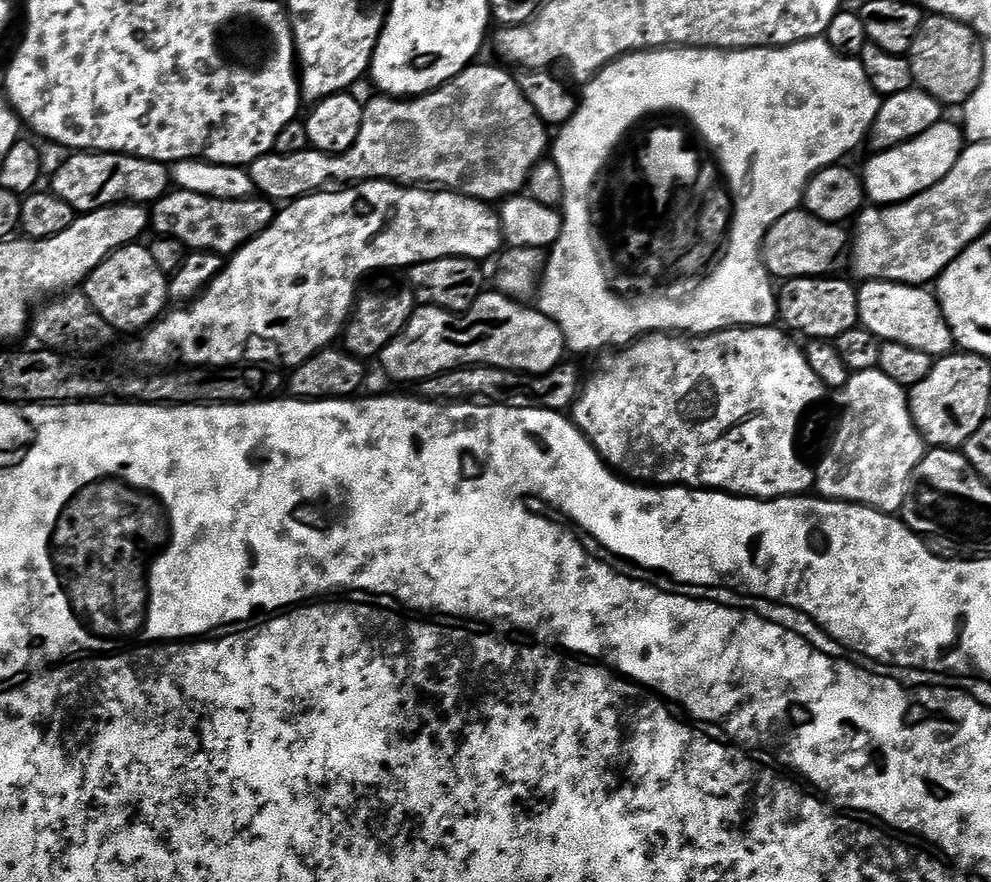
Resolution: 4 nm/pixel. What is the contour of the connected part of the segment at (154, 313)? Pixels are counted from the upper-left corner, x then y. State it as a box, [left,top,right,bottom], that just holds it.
[82,243,169,333]

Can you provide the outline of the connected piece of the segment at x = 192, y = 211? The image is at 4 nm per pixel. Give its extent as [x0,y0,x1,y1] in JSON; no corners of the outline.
[150,191,277,258]

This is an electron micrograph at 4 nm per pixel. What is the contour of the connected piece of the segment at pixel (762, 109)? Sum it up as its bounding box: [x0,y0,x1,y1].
[538,38,882,352]

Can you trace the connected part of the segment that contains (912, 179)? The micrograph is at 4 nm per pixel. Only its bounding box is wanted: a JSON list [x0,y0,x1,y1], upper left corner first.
[862,123,966,206]

